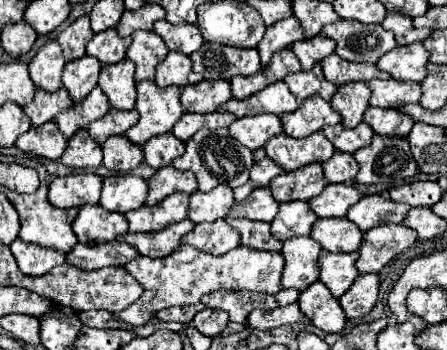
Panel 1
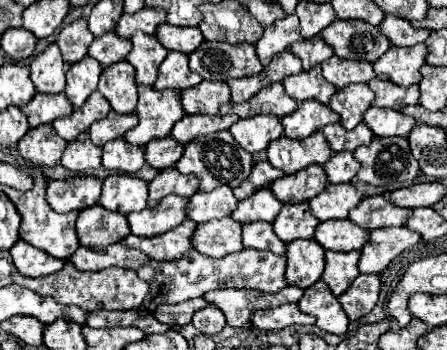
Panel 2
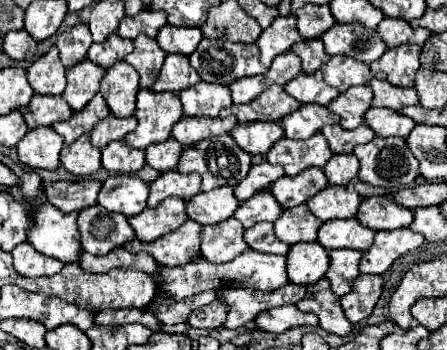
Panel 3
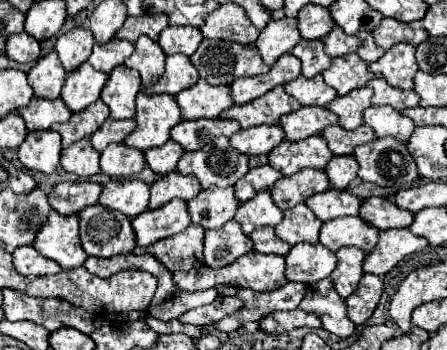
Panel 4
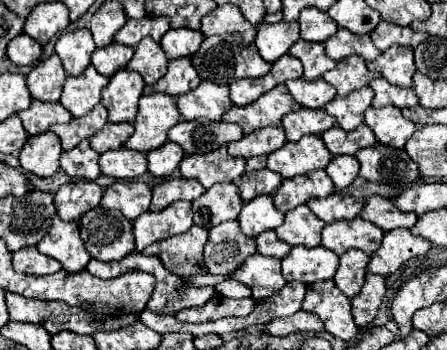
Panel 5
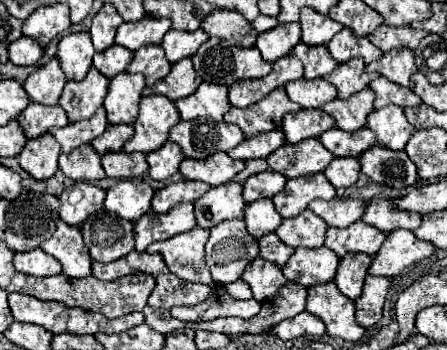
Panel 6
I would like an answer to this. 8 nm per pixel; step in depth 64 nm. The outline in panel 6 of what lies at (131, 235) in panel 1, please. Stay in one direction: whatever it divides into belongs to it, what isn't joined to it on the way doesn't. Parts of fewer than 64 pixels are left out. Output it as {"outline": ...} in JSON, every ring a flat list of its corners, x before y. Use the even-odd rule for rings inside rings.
{"outline":[[192,228,184,234,176,234,164,242,150,244,146,252,158,252,168,270,182,280,212,284,208,266,204,264,204,244,208,240,206,228]]}

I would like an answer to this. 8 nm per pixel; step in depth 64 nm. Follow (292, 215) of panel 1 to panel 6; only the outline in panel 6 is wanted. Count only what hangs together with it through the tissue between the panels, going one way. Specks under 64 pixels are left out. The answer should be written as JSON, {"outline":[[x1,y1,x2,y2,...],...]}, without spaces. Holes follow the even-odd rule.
{"outline":[[310,210,300,212,294,218,286,218,276,234,278,238,292,246,292,248,320,248,324,244,324,232,326,232,328,224,318,218,316,214,312,214]]}

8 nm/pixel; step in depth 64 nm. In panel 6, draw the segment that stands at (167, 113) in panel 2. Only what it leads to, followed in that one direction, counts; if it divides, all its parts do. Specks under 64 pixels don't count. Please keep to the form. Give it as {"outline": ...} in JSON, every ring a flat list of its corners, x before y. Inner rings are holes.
{"outline":[[152,94,140,100,140,114,134,122,134,136,124,144,124,152,154,152,166,140,172,126,180,122,180,114,172,100]]}

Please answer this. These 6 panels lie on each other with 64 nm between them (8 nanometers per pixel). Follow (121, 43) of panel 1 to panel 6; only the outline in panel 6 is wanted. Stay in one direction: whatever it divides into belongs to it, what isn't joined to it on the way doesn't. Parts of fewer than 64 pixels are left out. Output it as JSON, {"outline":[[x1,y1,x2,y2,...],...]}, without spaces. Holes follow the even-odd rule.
{"outline":[[110,46,108,50,94,54,94,68,106,78,114,78,120,72,126,72,126,66,132,62,132,52,124,46]]}

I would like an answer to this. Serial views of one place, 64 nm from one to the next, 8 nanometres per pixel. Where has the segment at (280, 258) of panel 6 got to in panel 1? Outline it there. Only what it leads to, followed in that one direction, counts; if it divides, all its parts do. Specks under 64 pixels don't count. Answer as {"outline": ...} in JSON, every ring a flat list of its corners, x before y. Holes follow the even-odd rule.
{"outline":[[226,216,224,218,234,230,240,232,242,246,254,248,254,250,270,250,270,252,280,252,282,242,276,240,270,234,270,224,268,222,252,222,252,220,236,220]]}

